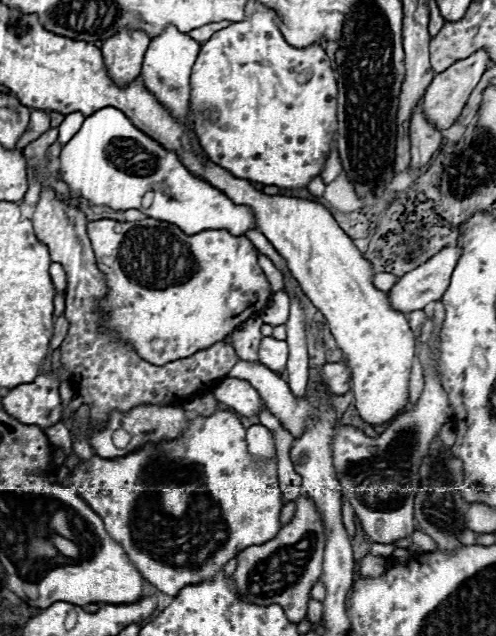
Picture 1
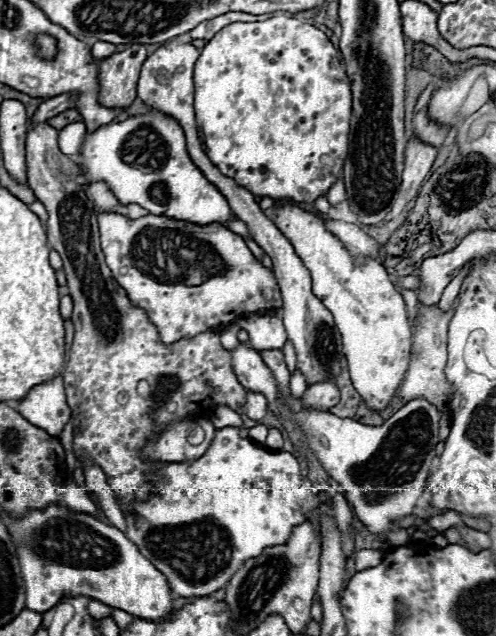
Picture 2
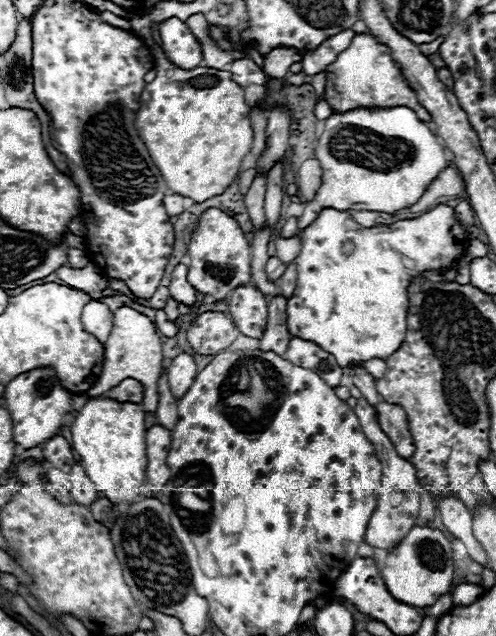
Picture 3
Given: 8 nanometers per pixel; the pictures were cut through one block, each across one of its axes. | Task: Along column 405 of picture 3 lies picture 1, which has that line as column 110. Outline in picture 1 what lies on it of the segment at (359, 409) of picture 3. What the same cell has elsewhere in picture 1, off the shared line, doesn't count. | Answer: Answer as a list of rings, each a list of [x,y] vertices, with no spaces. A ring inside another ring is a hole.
[[[216,410],[210,416],[194,416],[188,420],[182,436],[174,438],[174,440],[162,440],[158,444],[146,442],[144,446],[140,446],[138,450],[120,456],[120,458],[100,458],[98,454],[94,454],[90,460],[80,460],[74,470],[68,476],[68,486],[72,490],[76,490],[76,494],[86,500],[86,504],[104,520],[104,526],[108,530],[108,534],[124,548],[128,560],[140,570],[140,574],[156,586],[156,590],[176,596],[184,586],[188,584],[200,584],[204,580],[214,578],[214,574],[228,562],[232,560],[238,552],[242,552],[248,546],[258,546],[264,544],[268,540],[272,540],[278,530],[280,530],[280,510],[282,510],[282,500],[280,500],[280,492],[278,492],[278,472],[276,472],[276,460],[268,462],[268,464],[256,464],[248,452],[246,452],[246,430],[242,426],[242,422],[238,420],[238,416],[230,410]]]

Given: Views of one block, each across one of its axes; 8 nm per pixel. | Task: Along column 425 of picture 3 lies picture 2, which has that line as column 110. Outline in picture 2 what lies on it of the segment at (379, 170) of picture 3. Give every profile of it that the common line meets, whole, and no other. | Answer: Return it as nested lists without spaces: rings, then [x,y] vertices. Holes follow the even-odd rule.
[[[148,110],[140,116],[130,116],[122,122],[112,122],[106,126],[96,128],[94,132],[86,132],[82,140],[82,176],[88,180],[88,184],[94,182],[106,182],[110,192],[118,198],[120,204],[138,204],[146,208],[150,214],[156,216],[170,216],[178,220],[186,220],[192,224],[212,224],[212,222],[232,222],[236,216],[232,214],[226,198],[218,194],[216,186],[210,186],[210,182],[204,178],[204,174],[192,164],[188,152],[184,150],[184,132],[178,126],[176,120],[170,116]]]

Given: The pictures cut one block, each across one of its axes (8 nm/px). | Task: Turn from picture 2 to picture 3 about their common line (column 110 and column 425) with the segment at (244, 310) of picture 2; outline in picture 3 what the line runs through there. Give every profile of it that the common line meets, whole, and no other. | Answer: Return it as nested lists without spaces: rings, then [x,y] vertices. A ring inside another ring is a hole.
[[[440,204],[434,210],[412,218],[400,220],[390,226],[360,228],[348,212],[326,208],[320,216],[304,230],[300,230],[300,254],[294,258],[298,270],[298,284],[294,296],[286,302],[288,330],[292,336],[308,338],[316,342],[328,354],[340,362],[340,366],[356,366],[360,362],[380,358],[386,360],[394,354],[406,336],[408,324],[408,286],[424,270],[448,270],[456,264],[460,256],[466,254],[466,240],[456,240],[452,234],[452,224],[456,224],[454,208]],[[344,242],[354,244],[352,254],[342,252]]]

